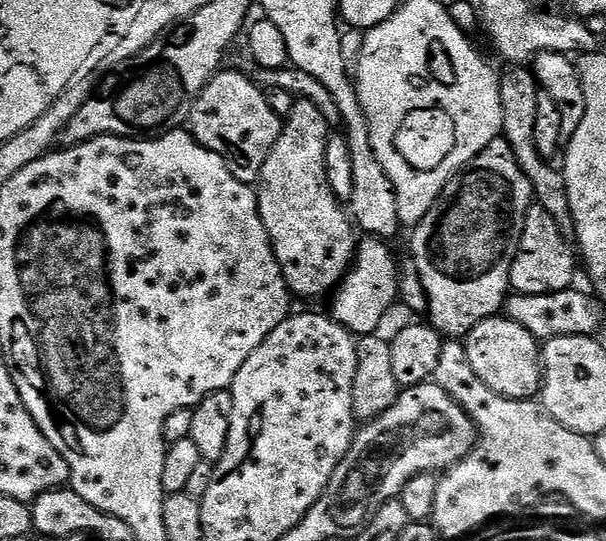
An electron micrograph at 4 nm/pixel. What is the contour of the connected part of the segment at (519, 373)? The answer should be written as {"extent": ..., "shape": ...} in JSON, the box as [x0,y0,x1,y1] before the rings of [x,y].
{"extent":[464,316,542,400],"shape":[[[505,316],[486,318],[470,330],[464,345],[472,372],[476,372],[492,392],[505,398],[530,400],[541,391],[542,351],[539,339],[534,338],[528,328],[520,328],[520,324]]]}

